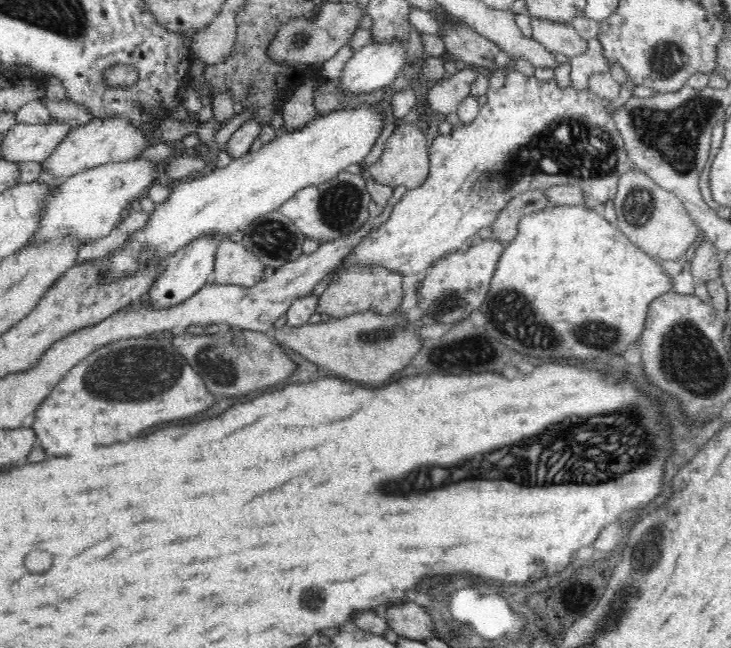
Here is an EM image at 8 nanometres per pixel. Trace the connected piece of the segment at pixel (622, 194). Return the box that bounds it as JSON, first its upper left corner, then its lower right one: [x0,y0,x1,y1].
[614,168,700,261]

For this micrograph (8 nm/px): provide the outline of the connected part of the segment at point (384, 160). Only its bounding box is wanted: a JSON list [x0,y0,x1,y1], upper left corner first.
[369,119,430,188]

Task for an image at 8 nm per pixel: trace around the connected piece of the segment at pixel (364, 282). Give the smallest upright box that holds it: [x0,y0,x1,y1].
[315,268,404,320]

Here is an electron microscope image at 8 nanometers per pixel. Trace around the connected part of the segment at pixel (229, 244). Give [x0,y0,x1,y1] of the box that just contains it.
[211,240,265,288]

